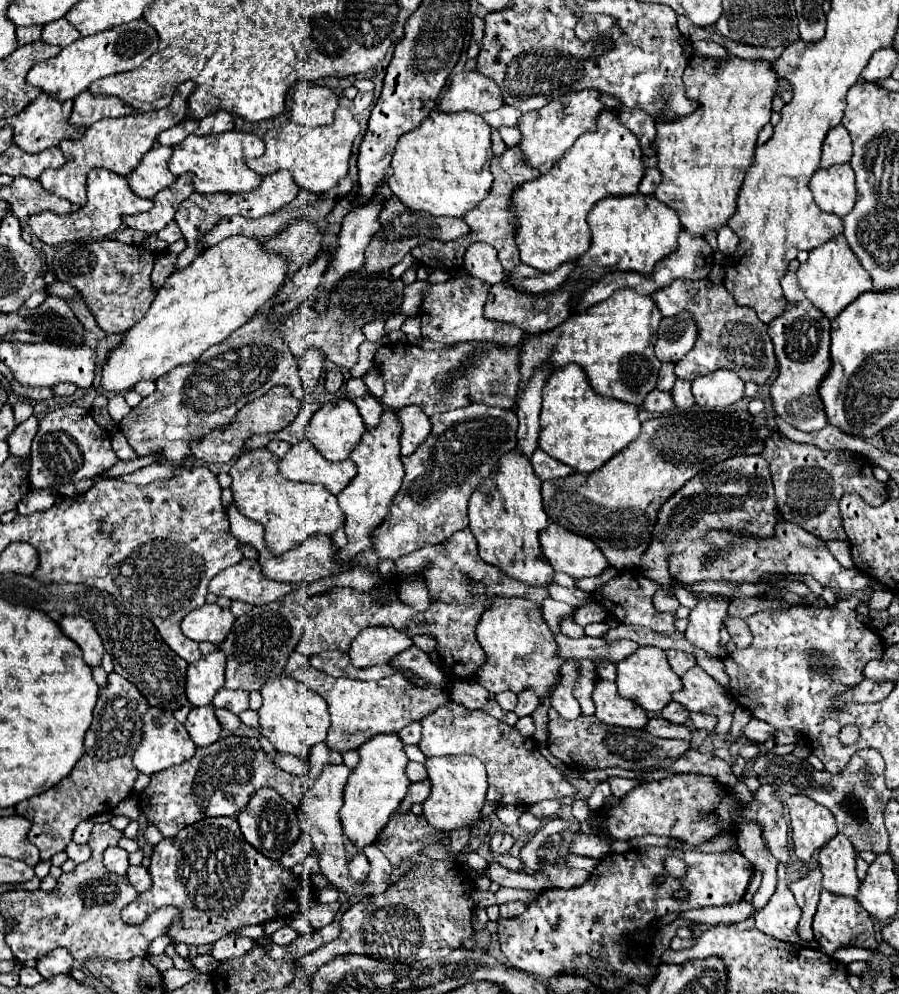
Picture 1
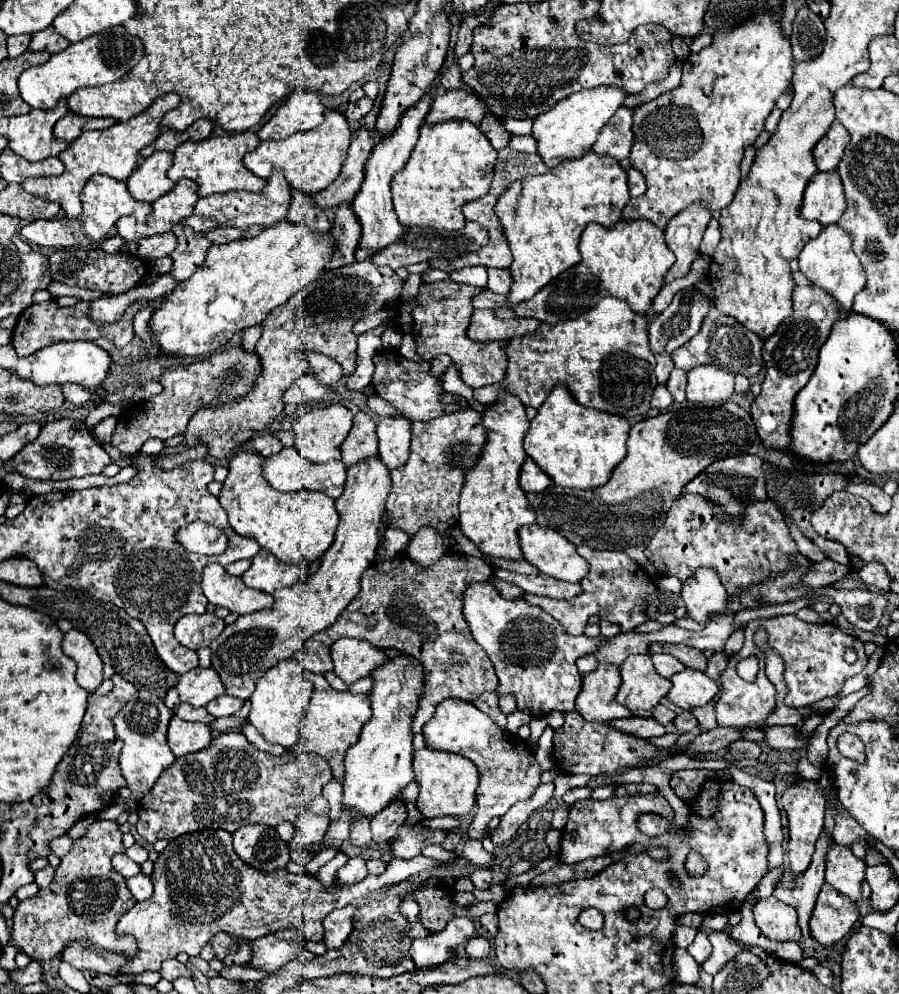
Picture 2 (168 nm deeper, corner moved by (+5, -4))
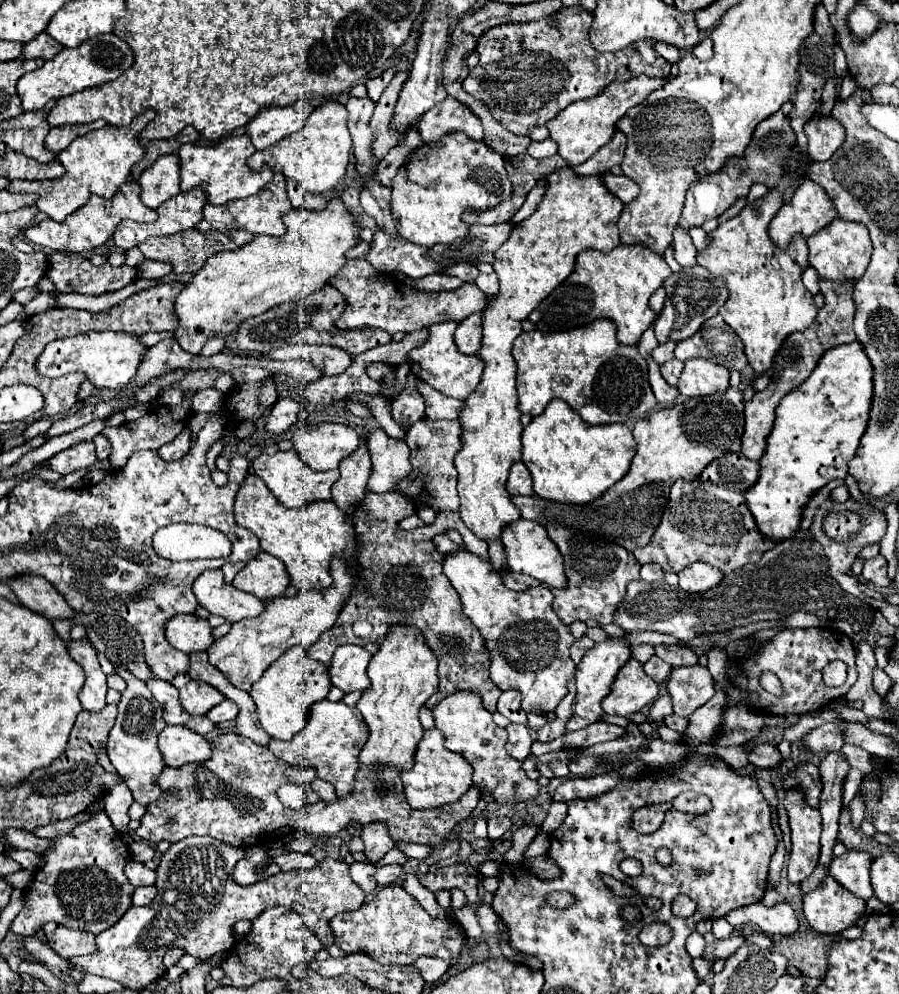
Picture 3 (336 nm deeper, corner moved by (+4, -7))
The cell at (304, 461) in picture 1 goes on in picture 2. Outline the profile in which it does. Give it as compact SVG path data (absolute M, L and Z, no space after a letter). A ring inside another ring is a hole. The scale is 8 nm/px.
M282 448L278 454L264 458L262 472L274 490L288 492L288 494L294 494L300 490L316 490L316 492L328 494L334 500L342 494L344 482L346 482L346 468L340 460L332 460L326 464L314 464L314 462L308 462L296 448Z

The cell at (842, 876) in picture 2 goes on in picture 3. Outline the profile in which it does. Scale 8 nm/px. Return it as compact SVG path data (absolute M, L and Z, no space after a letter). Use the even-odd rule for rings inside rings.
M847 851L831 861L829 873L855 897L873 897L873 887L869 883L871 855L867 851Z

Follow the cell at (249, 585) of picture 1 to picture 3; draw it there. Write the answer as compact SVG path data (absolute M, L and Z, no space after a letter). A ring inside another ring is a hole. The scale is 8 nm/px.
M207 569L193 583L193 593L201 607L213 615L221 615L227 621L241 621L249 617L259 617L265 611L265 601L225 585L221 569Z

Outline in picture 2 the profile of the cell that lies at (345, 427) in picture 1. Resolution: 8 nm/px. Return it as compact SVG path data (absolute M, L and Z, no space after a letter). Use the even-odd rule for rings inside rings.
M342 404L314 408L292 422L298 452L310 462L340 460L340 444L352 428L352 412Z

